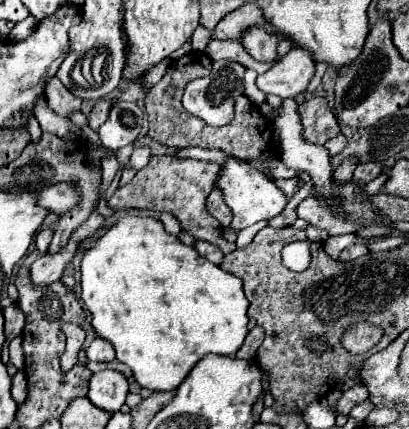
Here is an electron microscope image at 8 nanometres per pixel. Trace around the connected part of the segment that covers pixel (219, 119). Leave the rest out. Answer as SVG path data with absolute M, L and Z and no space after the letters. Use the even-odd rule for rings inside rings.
M232 60L212 62L212 70L210 70L208 76L192 80L186 86L184 96L182 96L184 110L188 114L204 120L208 126L214 126L214 128L220 128L220 126L228 124L234 118L234 100L244 92L244 84L242 84L244 72L246 72L246 68L238 62L232 62Z

